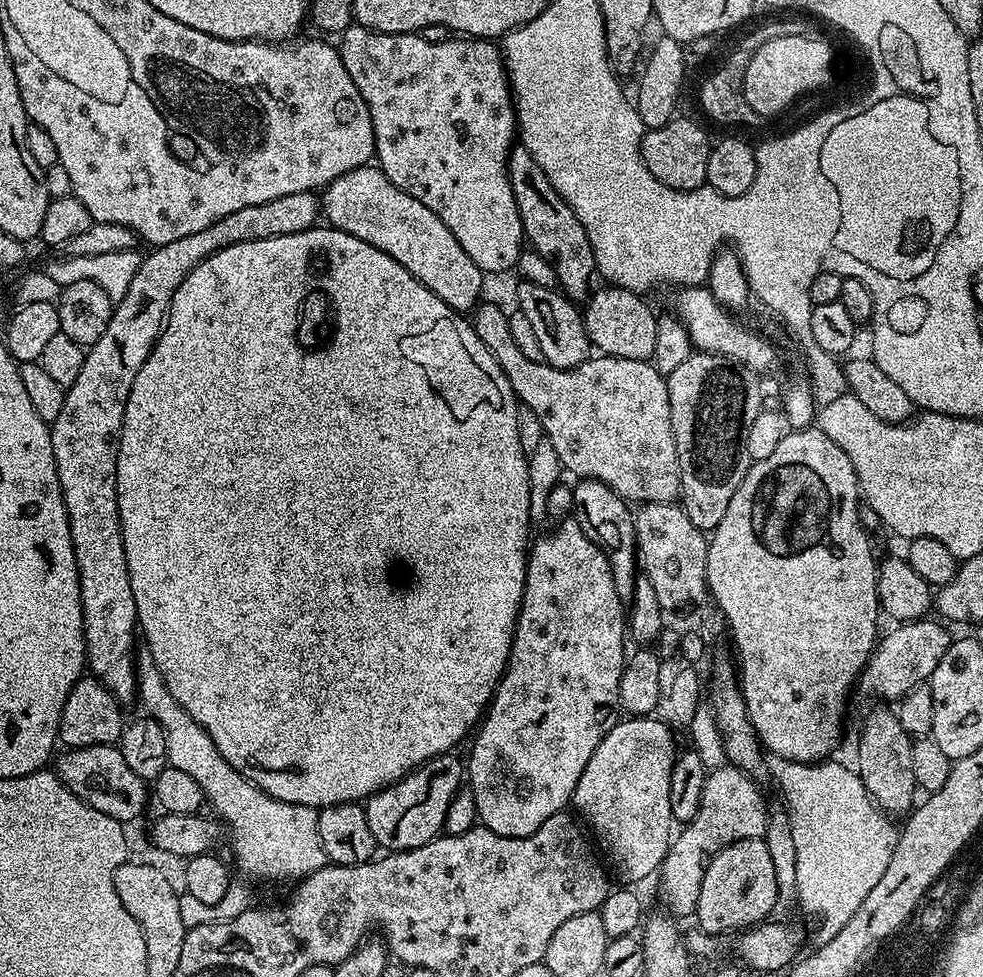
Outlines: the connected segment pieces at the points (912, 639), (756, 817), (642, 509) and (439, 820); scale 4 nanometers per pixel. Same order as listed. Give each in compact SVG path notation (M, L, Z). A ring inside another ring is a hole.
M930 619L900 622L895 625L896 629L893 632L888 632L885 636L883 633L882 639L877 643L860 674L858 688L868 696L877 696L880 699L877 701L896 702L918 685L931 681L934 666L942 662L942 654L946 654L954 636L943 628L945 625L939 619Z
M731 766L714 768L707 773L698 812L692 821L683 825L684 833L669 843L668 852L658 865L660 900L673 917L691 917L695 913L698 890L702 890L702 878L711 857L739 840L759 840L768 829L770 808L764 805L764 796L752 780L755 779L749 773Z
M679 503L671 504L640 504L634 512L636 521L636 551L638 564L642 574L650 578L654 591L658 593L658 602L669 613L679 608L688 608L699 605L700 599L708 592L708 579L706 578L706 558L708 557L709 537L690 518L686 518L683 507Z
M456 754L433 756L396 783L367 797L364 804L366 822L370 822L370 834L374 834L381 849L389 853L409 852L418 846L426 846L426 842L435 840L445 831L448 807L466 776L461 757L459 760L452 755Z

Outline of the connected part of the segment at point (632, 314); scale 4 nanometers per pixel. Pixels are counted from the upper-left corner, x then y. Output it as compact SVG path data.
M619 286L603 287L597 287L582 308L589 345L597 353L606 356L651 361L654 338L658 338L657 313L652 313L651 306L644 301L647 299L639 292L631 292L629 288Z

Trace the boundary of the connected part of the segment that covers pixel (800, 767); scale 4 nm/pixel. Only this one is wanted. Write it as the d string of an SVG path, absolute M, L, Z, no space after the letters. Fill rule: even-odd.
M769 755L766 760L766 772L774 779L780 780L780 792L784 795L788 821L794 834L794 851L798 854L796 869L795 899L812 916L821 916L820 929L817 930L817 941L823 942L834 938L846 922L866 902L866 894L874 890L878 878L886 874L886 866L892 857L892 847L896 844L897 825L892 825L887 815L879 811L872 799L864 790L859 771L843 768L833 762L814 764L796 764L781 756Z

